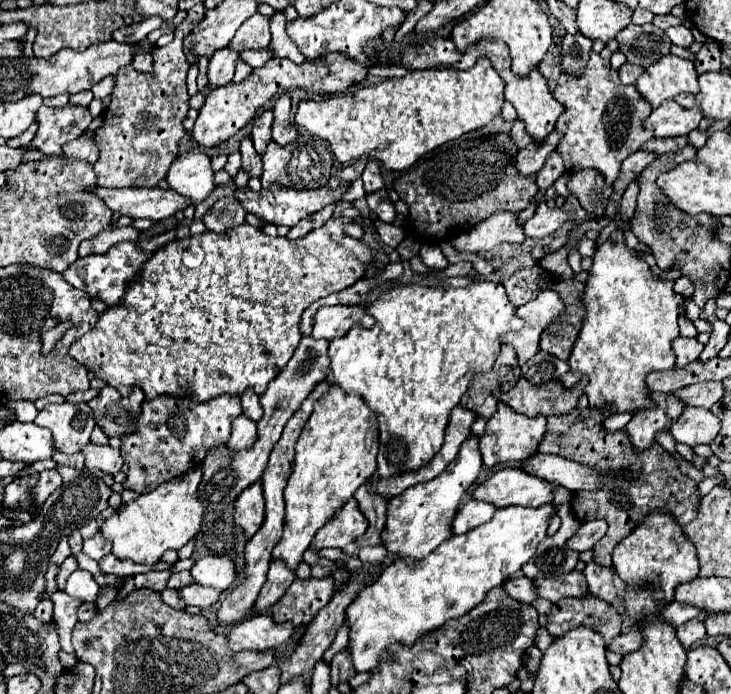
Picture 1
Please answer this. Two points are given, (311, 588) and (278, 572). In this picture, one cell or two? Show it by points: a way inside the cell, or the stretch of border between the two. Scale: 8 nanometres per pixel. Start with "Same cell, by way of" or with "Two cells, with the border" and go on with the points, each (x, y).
Two cells, with the border (271, 610), (282, 599), (290, 585), (297, 578)

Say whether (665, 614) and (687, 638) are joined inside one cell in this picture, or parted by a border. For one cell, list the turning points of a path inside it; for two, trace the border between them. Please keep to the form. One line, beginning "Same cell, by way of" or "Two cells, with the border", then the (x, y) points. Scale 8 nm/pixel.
Two cells, with the border (676, 628), (680, 627), (680, 625), (683, 625), (684, 623), (687, 623), (688, 621), (690, 621), (690, 619), (704, 617)

